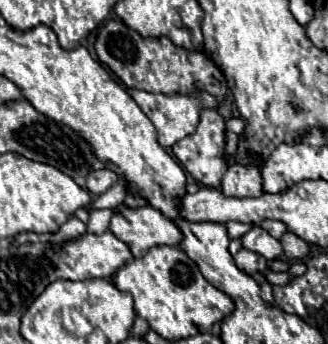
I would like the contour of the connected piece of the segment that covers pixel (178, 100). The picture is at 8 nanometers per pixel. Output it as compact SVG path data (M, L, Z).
M127 88L127 92L133 96L133 100L137 102L137 106L143 110L143 114L157 128L157 132L159 132L159 144L163 148L171 148L181 138L193 134L195 128L197 128L197 124L199 124L201 110L205 110L205 108L217 110L221 106L221 102L213 94L209 94L209 92L201 90L201 88L195 88L191 94L169 94L169 96L165 96L165 94L149 94L145 90L131 90L131 88Z

